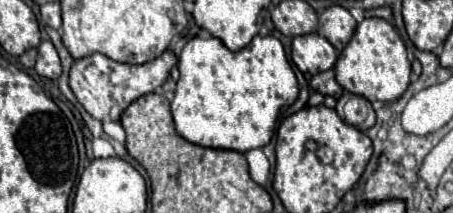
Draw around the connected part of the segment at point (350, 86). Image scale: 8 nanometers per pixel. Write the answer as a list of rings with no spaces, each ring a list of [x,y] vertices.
[[[371,17],[371,19],[363,19],[357,25],[355,35],[351,37],[349,45],[343,49],[343,53],[335,63],[335,75],[337,75],[337,83],[349,93],[361,95],[369,101],[389,103],[389,101],[397,101],[407,91],[411,61],[393,25],[387,19]]]

